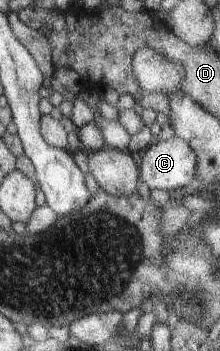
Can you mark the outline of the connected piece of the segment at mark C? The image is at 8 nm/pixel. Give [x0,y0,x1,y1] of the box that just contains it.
[140,135,197,191]

